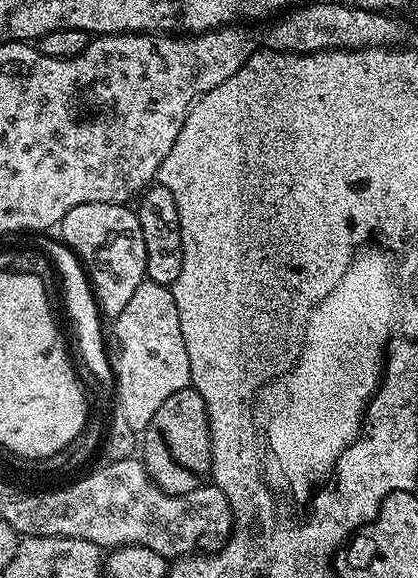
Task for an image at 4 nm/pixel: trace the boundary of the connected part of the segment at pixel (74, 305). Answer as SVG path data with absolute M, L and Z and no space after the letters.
M51 238L46 252L50 252L54 256L58 268L62 270L64 282L66 282L64 284L66 286L64 288L66 290L66 306L68 306L68 312L70 312L70 316L74 320L74 326L78 328L78 339L75 344L78 356L80 356L80 362L82 362L82 368L84 368L83 379L85 382L90 382L92 386L96 386L96 388L104 388L110 392L115 383L115 374L112 371L112 360L109 351L107 354L104 344L106 334L105 331L104 334L102 332L102 315L87 271L75 252L69 249L63 241Z

